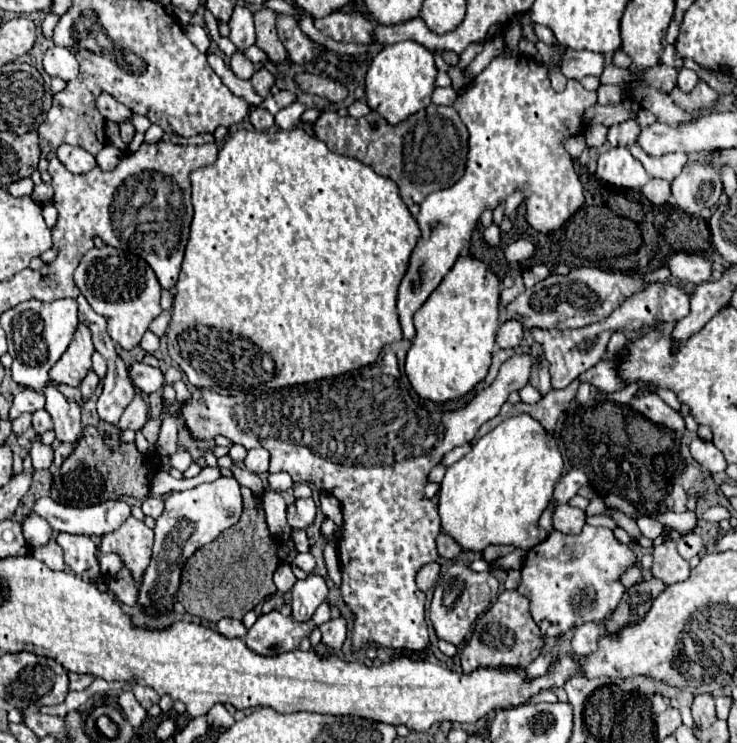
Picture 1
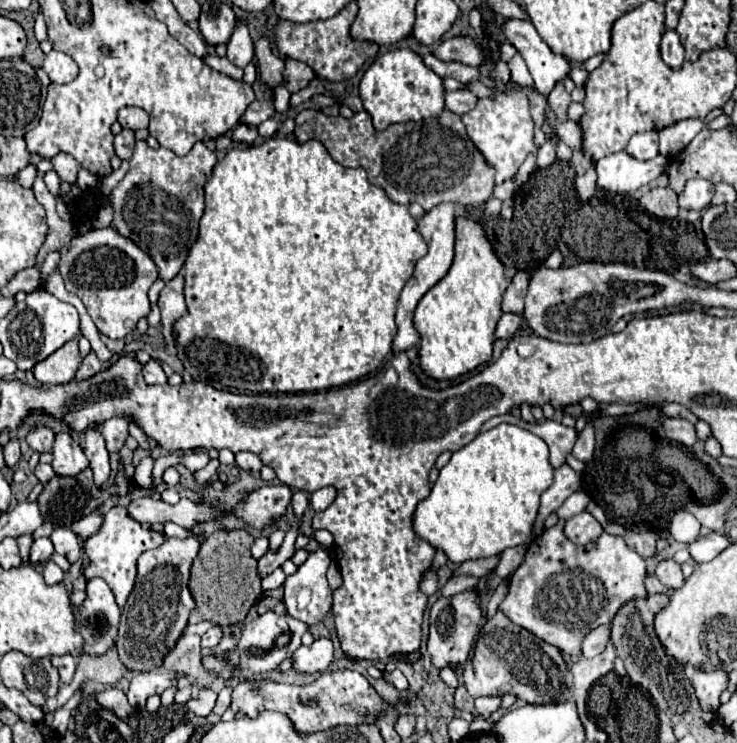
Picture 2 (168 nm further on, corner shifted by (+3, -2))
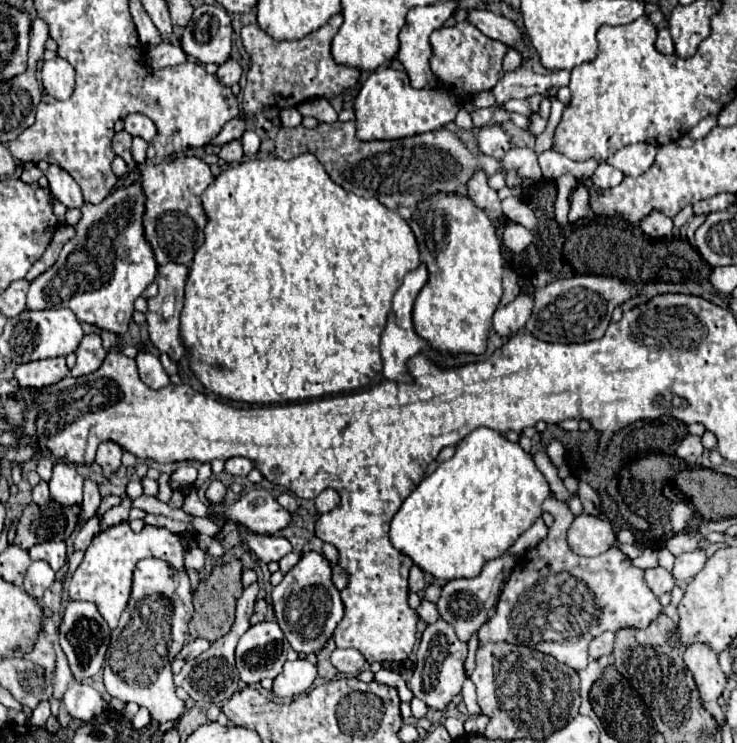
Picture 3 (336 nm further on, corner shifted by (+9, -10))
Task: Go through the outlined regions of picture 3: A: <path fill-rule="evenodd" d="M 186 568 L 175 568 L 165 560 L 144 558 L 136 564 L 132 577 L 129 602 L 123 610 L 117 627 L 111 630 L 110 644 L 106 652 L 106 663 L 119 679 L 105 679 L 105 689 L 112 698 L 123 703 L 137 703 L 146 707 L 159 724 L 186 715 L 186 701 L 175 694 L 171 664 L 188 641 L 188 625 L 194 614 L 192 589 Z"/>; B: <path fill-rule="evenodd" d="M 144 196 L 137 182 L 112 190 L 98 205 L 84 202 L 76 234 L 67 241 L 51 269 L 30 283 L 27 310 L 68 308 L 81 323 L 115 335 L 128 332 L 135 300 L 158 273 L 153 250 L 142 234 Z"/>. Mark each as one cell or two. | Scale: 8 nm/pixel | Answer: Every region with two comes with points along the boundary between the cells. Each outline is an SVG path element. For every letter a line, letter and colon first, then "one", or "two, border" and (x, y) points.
A: one
B: one

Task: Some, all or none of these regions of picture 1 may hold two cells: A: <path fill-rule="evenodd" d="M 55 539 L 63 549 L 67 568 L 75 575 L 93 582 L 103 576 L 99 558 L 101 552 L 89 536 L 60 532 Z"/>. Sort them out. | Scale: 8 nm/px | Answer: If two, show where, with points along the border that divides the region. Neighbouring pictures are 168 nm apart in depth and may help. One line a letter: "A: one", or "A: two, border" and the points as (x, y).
A: one

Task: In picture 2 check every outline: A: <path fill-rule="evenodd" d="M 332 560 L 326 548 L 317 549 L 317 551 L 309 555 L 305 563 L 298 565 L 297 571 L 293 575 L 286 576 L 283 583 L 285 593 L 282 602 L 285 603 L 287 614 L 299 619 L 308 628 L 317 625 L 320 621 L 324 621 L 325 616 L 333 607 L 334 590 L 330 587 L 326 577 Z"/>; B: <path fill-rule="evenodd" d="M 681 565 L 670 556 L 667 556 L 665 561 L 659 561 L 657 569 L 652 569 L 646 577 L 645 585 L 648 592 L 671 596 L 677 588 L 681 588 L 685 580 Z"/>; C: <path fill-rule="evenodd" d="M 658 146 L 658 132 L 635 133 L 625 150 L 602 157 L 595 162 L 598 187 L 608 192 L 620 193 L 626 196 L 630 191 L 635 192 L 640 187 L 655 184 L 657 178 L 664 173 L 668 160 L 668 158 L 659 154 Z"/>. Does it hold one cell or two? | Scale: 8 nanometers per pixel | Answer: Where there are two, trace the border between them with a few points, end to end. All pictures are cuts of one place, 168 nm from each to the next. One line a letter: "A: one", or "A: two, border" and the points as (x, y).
A: one
B: two, border (652, 572), (661, 582), (675, 590)
C: two, border (623, 150), (639, 160), (648, 160), (659, 154)

